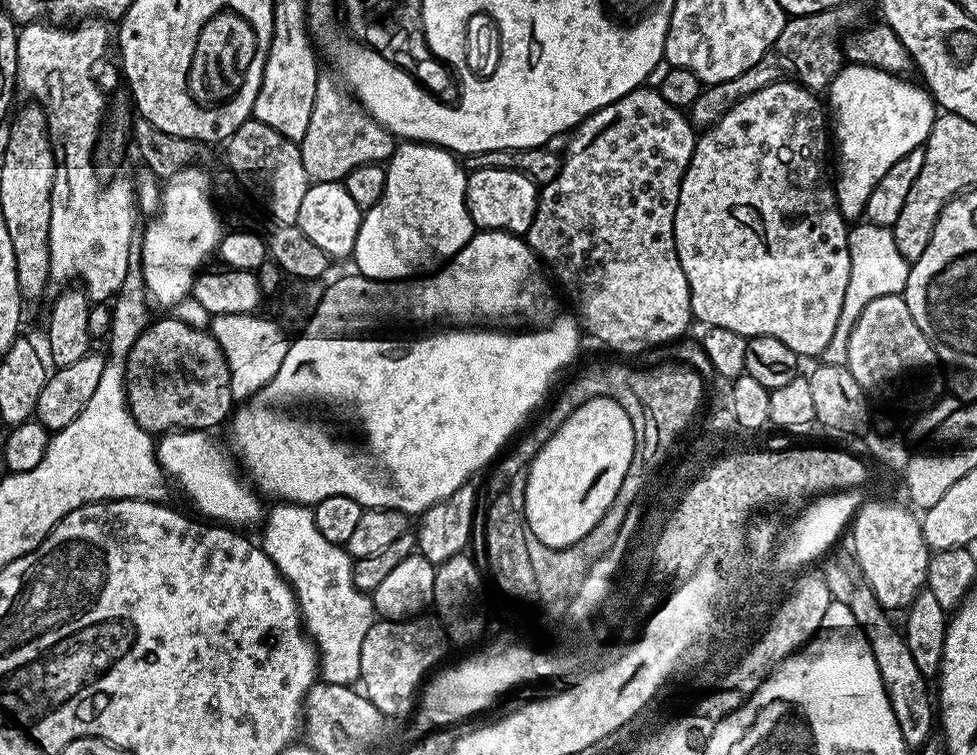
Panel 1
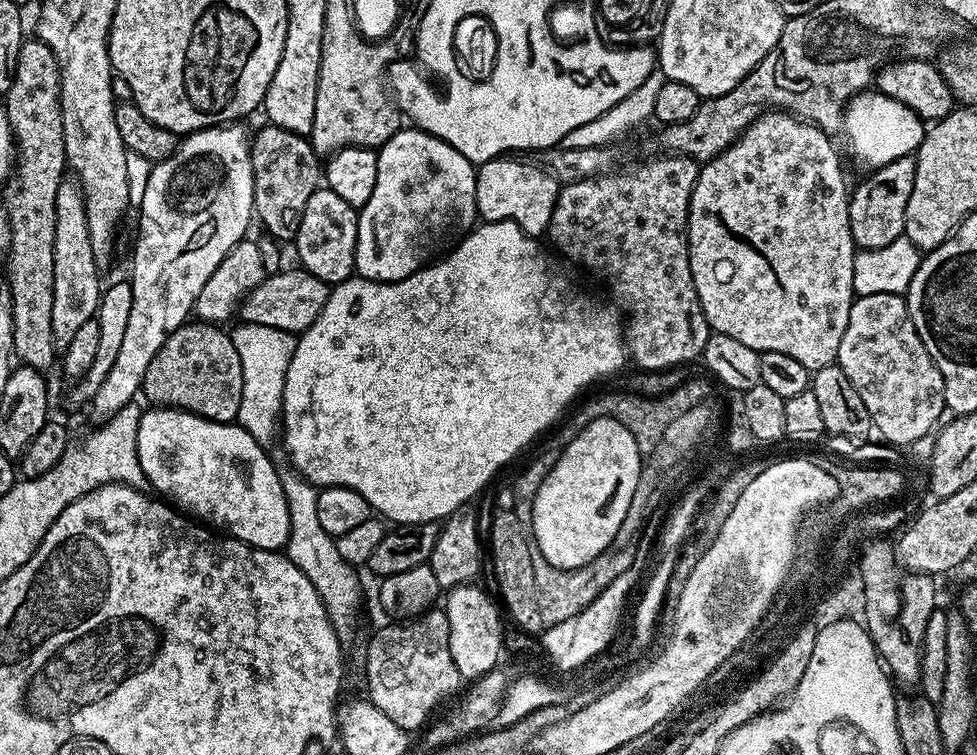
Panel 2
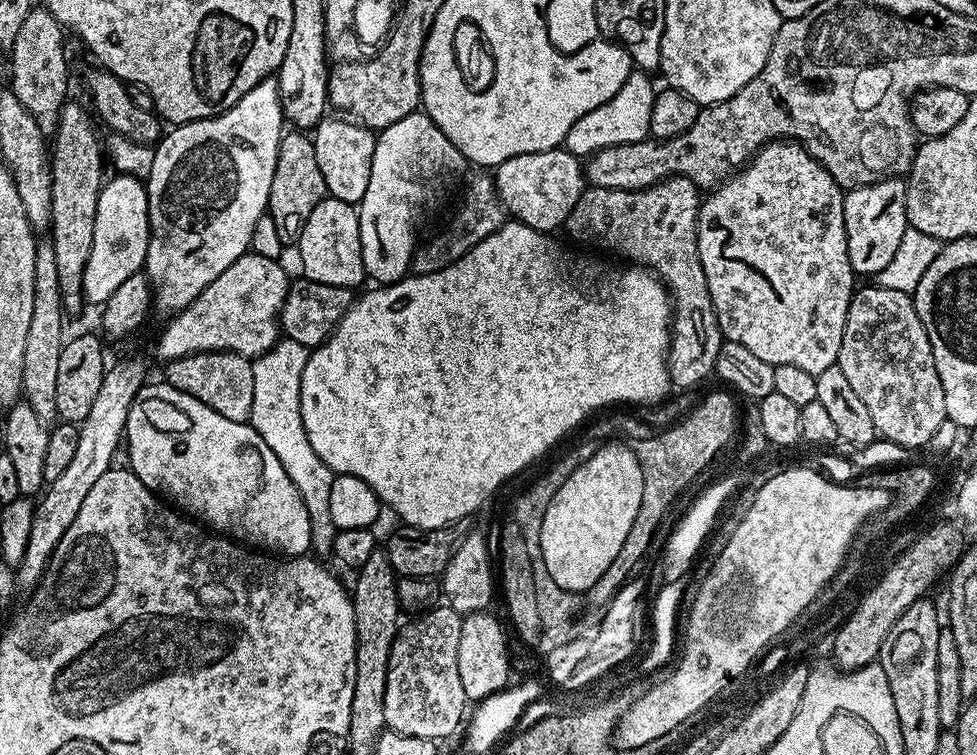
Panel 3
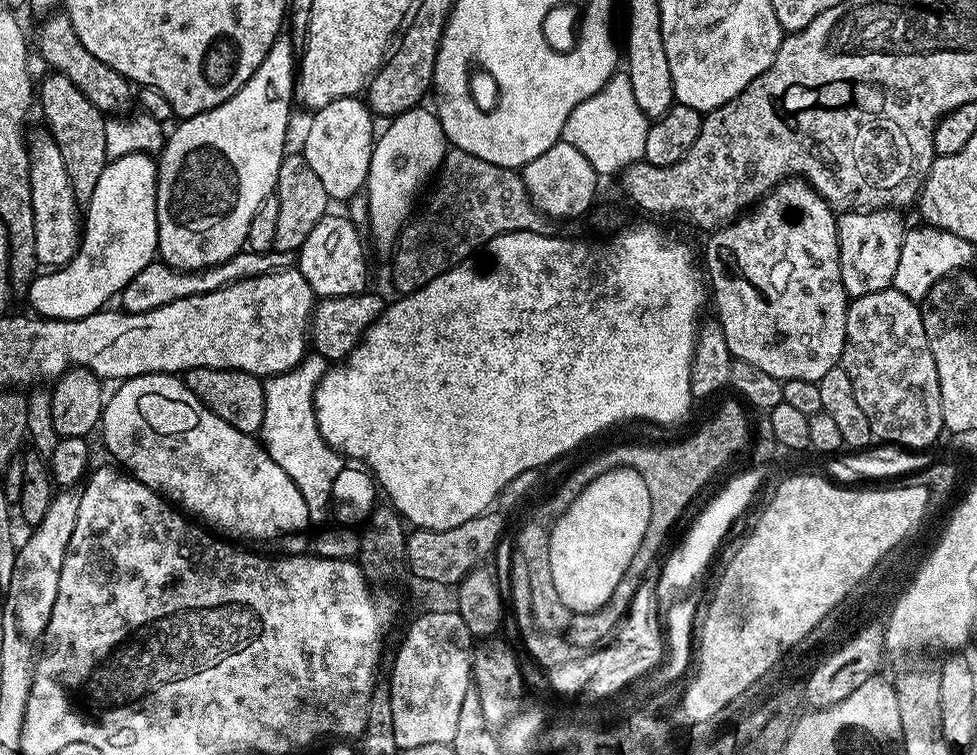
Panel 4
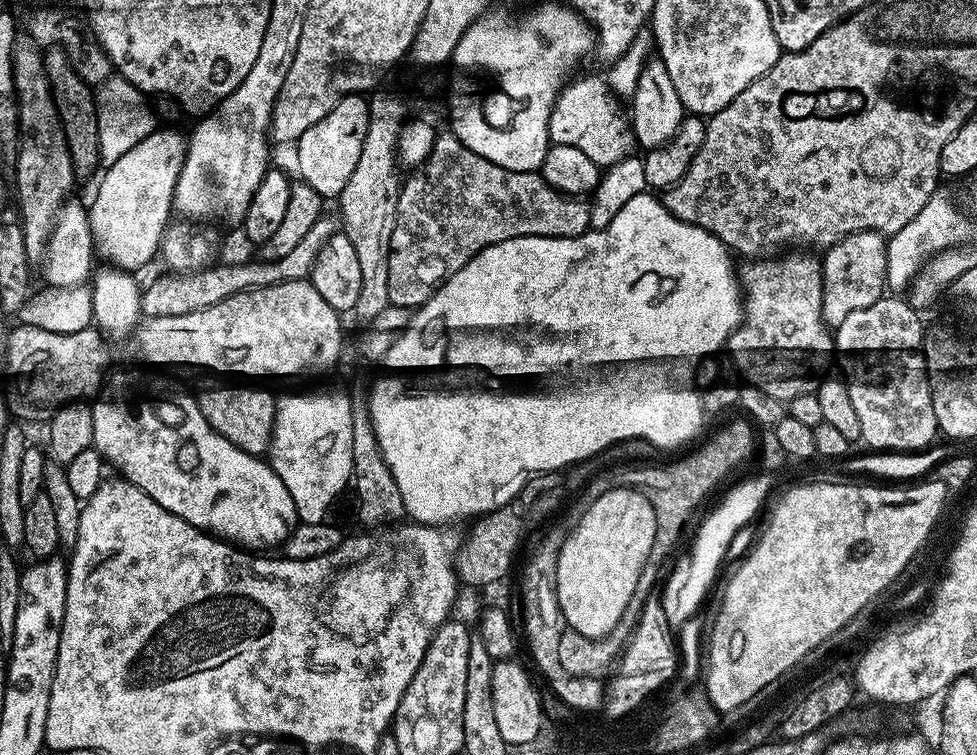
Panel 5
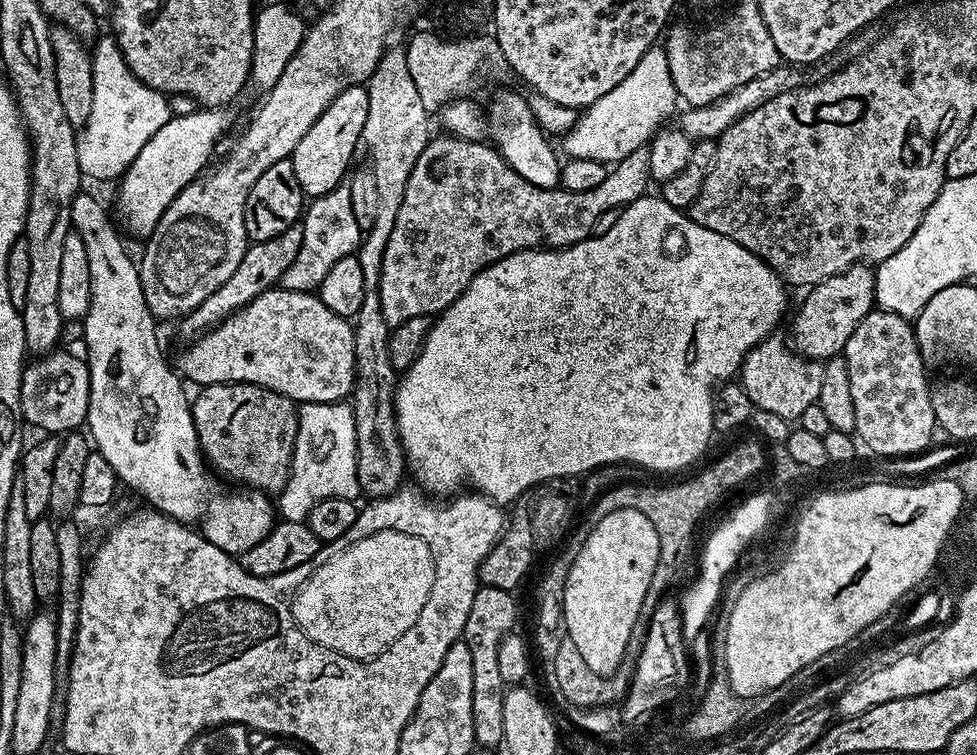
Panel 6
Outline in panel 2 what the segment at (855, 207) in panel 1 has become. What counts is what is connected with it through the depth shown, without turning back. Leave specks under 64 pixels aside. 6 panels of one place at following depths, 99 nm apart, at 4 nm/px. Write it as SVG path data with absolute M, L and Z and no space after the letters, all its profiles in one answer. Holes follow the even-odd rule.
M866 90L849 101L844 111L843 135L848 135L852 152L865 164L865 169L875 170L903 156L911 156L924 141L925 121L914 110L902 106L883 91Z

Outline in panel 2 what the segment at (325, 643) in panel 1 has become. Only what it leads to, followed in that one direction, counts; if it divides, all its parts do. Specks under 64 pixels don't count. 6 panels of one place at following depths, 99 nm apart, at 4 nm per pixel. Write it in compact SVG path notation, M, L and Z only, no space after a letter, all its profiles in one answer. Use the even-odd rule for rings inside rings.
M281 463L278 471L292 519L292 536L288 539L286 554L294 562L294 566L298 566L298 570L302 570L302 574L306 574L310 582L314 582L314 590L318 590L322 602L328 607L328 615L336 626L337 634L348 638L356 624L356 615L360 612L360 580L356 577L357 569L344 561L342 554L338 554L334 537L322 530L317 513L319 491L316 485L301 476L291 463Z

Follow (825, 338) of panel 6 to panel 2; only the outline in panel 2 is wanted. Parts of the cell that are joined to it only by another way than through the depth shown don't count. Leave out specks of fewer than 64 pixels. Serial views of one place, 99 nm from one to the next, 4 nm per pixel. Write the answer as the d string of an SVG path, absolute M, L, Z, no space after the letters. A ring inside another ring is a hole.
M915 155L903 156L886 166L867 173L868 177L860 185L851 189L848 197L850 230L857 249L878 250L890 246L894 238L904 235L906 222L906 202L910 202L910 190L914 190L916 173Z

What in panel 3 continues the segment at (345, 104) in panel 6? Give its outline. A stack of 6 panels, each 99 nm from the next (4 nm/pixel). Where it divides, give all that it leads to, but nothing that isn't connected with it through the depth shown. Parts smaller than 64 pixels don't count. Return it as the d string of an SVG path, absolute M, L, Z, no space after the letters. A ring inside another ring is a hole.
M336 114L329 115L316 125L312 145L314 154L318 154L318 166L328 187L327 195L353 206L359 205L366 194L366 186L370 186L370 166L374 162L376 137L373 129Z

